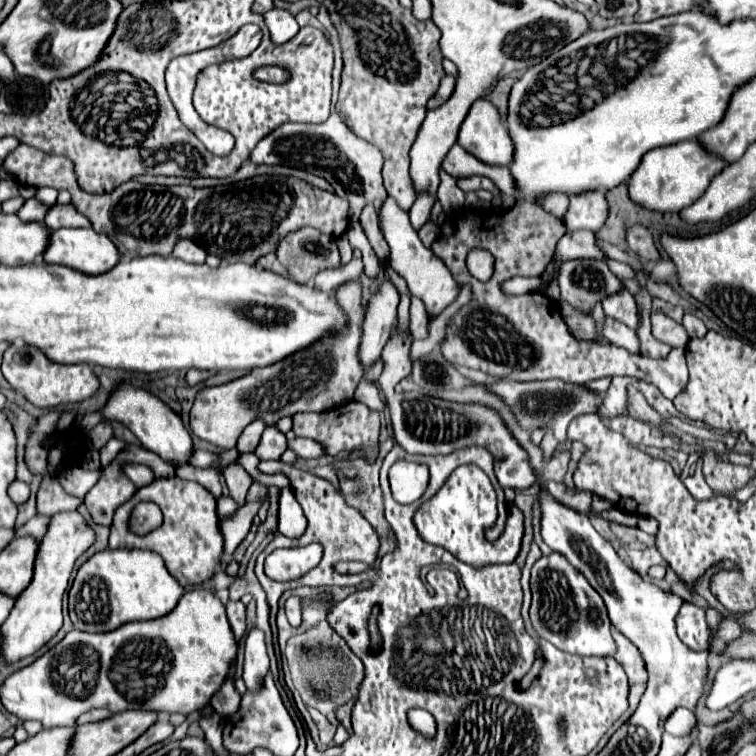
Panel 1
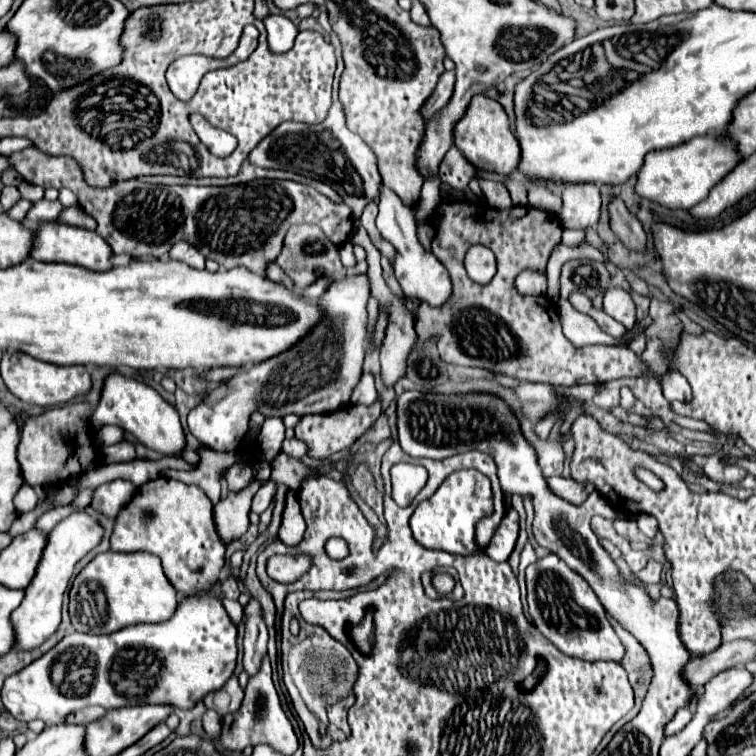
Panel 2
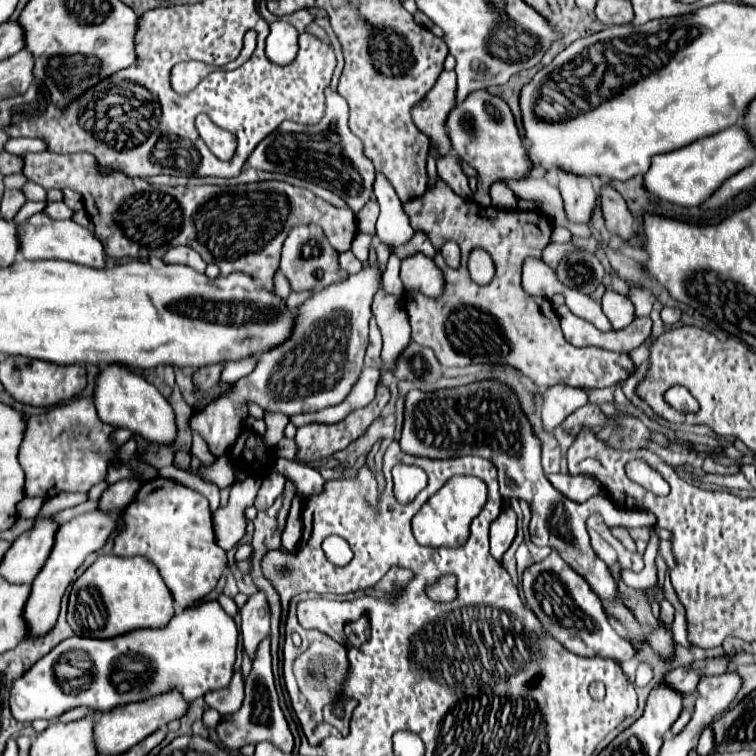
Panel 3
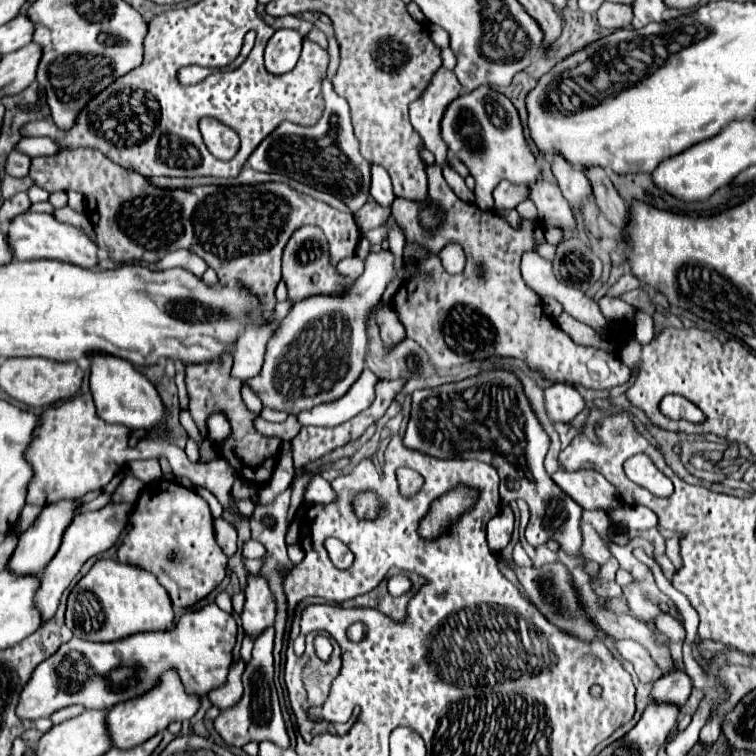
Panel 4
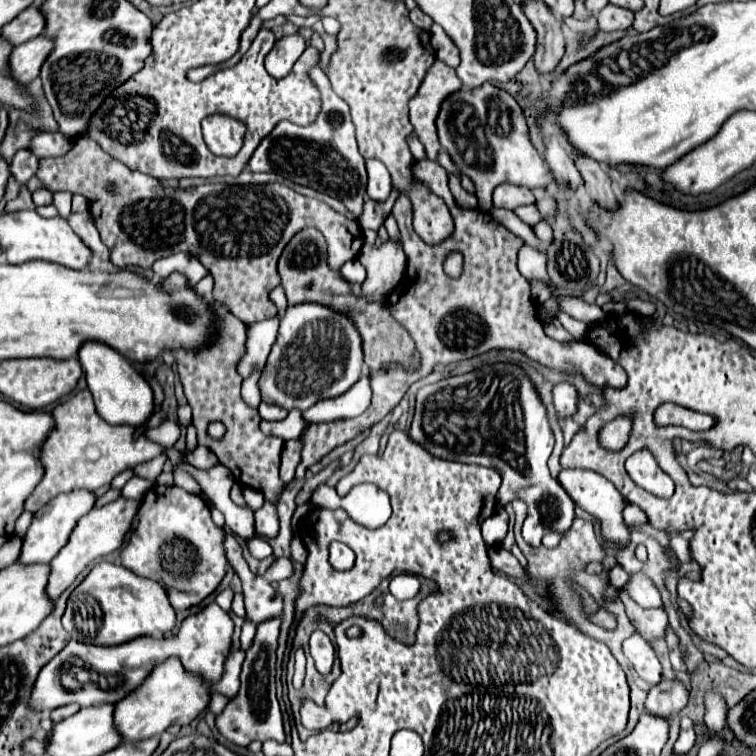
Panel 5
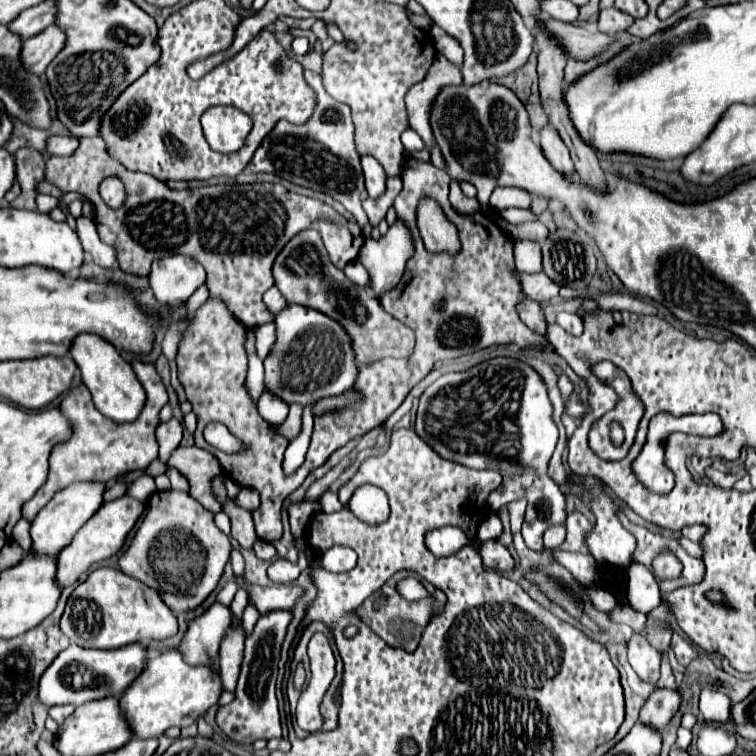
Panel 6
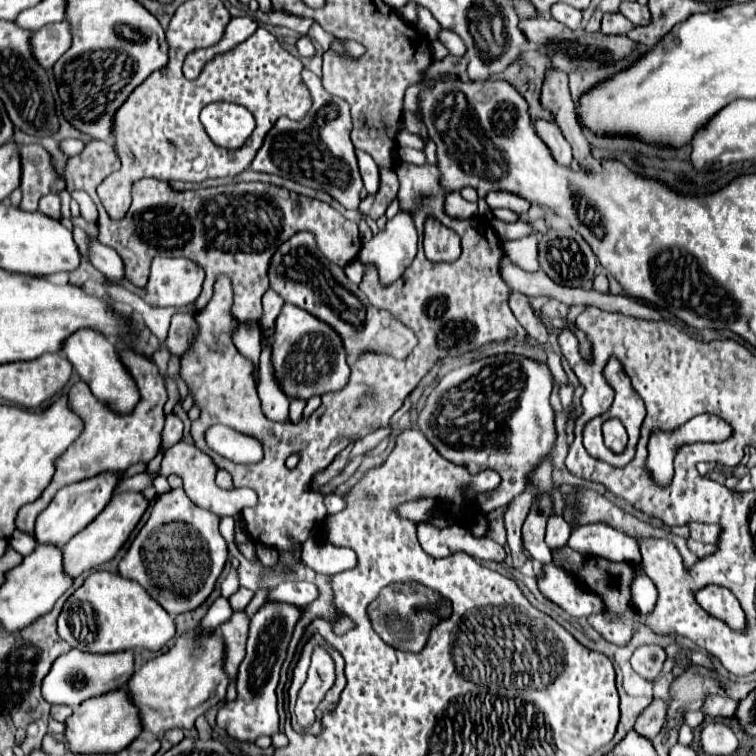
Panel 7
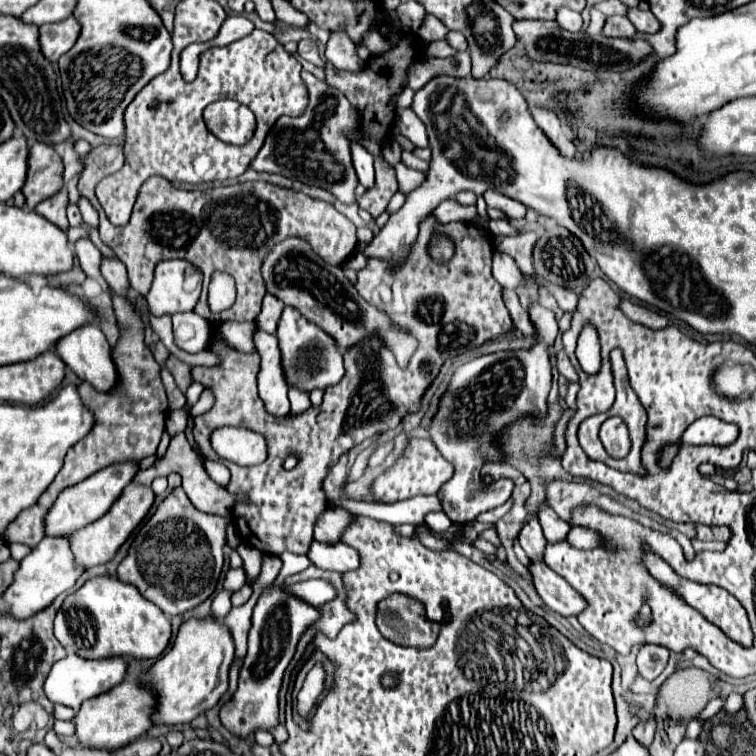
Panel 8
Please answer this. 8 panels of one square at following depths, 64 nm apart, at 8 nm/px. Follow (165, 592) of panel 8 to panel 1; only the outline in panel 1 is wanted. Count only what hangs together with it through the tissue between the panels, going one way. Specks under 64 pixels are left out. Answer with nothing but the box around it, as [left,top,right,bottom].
[110,476,222,586]

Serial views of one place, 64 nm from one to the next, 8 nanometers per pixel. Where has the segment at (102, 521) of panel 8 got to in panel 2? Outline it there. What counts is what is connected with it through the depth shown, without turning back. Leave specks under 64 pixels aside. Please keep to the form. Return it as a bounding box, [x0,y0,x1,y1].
[12,512,102,650]

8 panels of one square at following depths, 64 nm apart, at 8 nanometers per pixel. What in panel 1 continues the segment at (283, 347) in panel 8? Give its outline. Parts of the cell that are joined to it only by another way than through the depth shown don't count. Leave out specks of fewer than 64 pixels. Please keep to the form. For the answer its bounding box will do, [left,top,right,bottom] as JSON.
[190,282,364,448]

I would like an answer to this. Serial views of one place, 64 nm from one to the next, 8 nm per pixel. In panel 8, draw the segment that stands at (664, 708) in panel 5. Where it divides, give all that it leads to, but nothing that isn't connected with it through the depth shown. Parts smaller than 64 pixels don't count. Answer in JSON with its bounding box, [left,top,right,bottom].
[632,716,656,746]

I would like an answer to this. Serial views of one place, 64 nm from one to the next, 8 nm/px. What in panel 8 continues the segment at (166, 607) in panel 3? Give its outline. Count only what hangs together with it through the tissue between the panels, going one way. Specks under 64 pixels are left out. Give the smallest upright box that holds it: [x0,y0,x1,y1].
[54,576,172,660]

